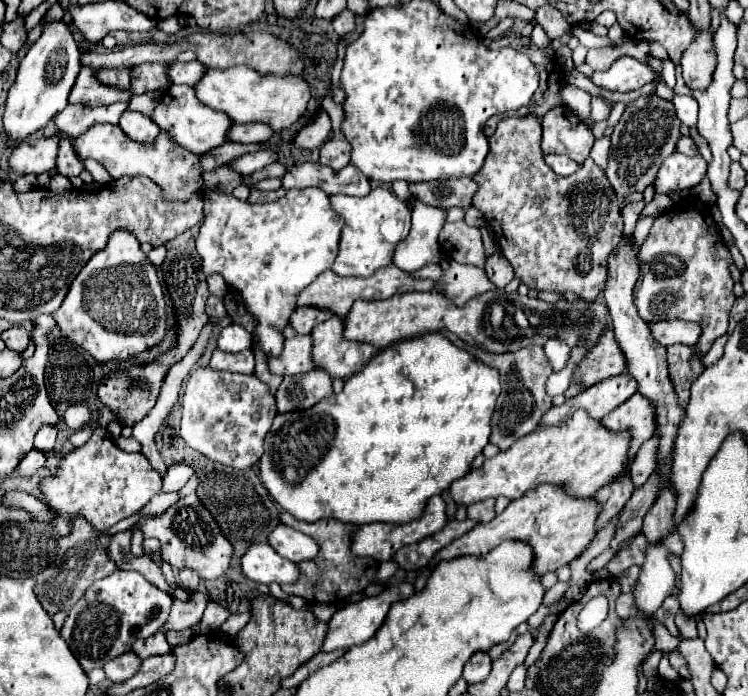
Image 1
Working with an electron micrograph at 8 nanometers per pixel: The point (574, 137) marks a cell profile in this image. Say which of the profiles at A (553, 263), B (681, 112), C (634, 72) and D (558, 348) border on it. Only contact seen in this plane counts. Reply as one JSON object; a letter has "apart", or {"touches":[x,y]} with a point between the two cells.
{"A":{"touches":[541,138]},"B":"apart","C":"apart","D":"apart"}

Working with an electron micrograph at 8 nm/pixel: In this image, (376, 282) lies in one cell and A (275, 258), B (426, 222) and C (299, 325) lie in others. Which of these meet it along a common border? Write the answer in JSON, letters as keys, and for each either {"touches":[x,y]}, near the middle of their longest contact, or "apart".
{"A":{"touches":[309,284]},"B":{"touches":[401,269]},"C":{"touches":[317,307]}}

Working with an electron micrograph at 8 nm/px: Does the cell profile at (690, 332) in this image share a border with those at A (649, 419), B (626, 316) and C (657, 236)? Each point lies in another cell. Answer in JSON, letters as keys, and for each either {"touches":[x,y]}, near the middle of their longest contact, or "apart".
{"A":"apart","B":{"touches":[654,339]},"C":{"touches":[684,320]}}

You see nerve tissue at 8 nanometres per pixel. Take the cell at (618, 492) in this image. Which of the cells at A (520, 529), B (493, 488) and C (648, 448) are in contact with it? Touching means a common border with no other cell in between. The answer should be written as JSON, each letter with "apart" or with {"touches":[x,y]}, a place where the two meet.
{"A":{"touches":[600,513]},"B":{"touches":[609,483]},"C":{"touches":[631,480]}}

